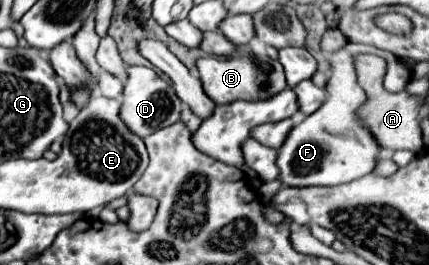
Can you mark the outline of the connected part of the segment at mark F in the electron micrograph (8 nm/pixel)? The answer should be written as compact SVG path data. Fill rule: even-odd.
M345 45L343 49L331 53L329 55L331 73L325 85L325 91L327 91L325 103L315 113L307 115L303 123L295 125L279 149L277 165L279 165L279 179L283 185L291 185L291 187L341 185L375 171L381 147L377 139L373 137L373 133L365 127L365 123L361 123L361 117L357 115L361 105L367 101L367 95L357 83L355 67L353 63L349 63L349 51L371 51L383 57L387 61L383 87L391 93L403 91L413 77L413 71L403 59L371 45Z

